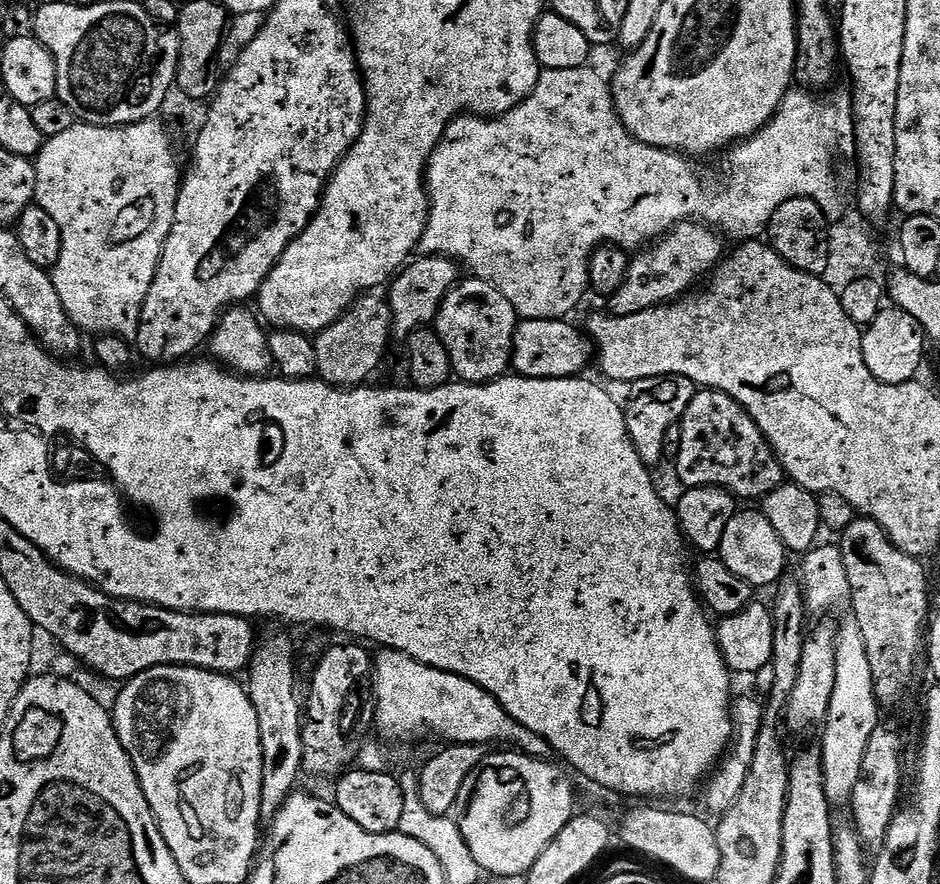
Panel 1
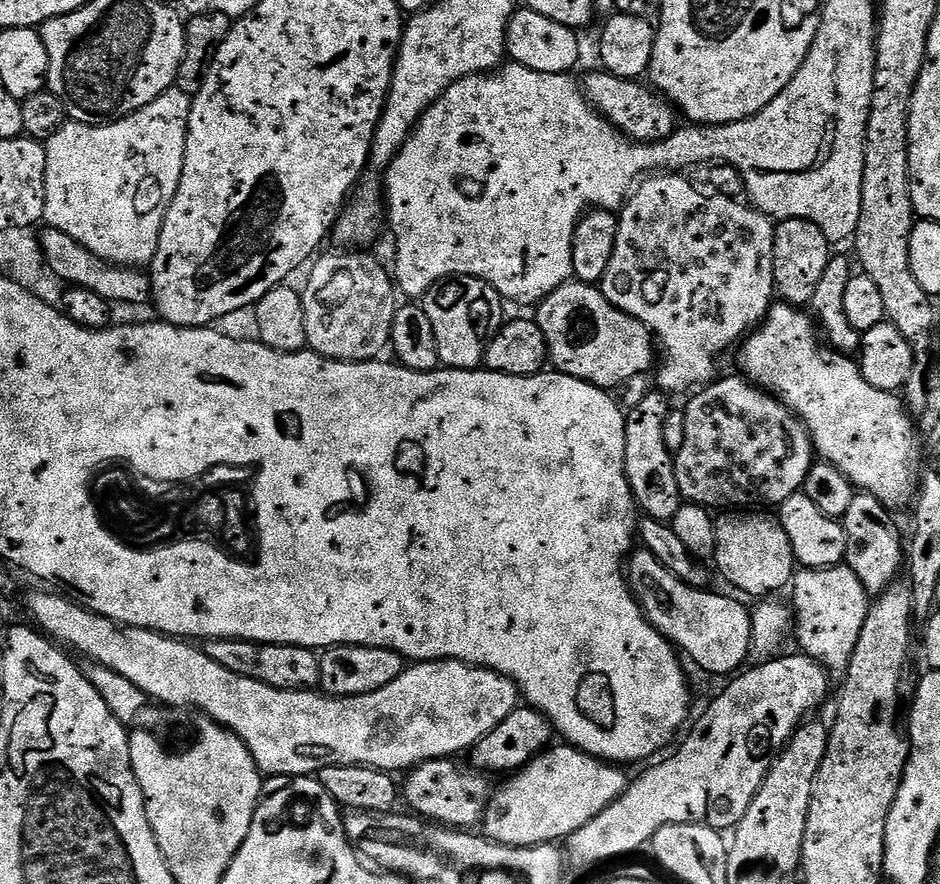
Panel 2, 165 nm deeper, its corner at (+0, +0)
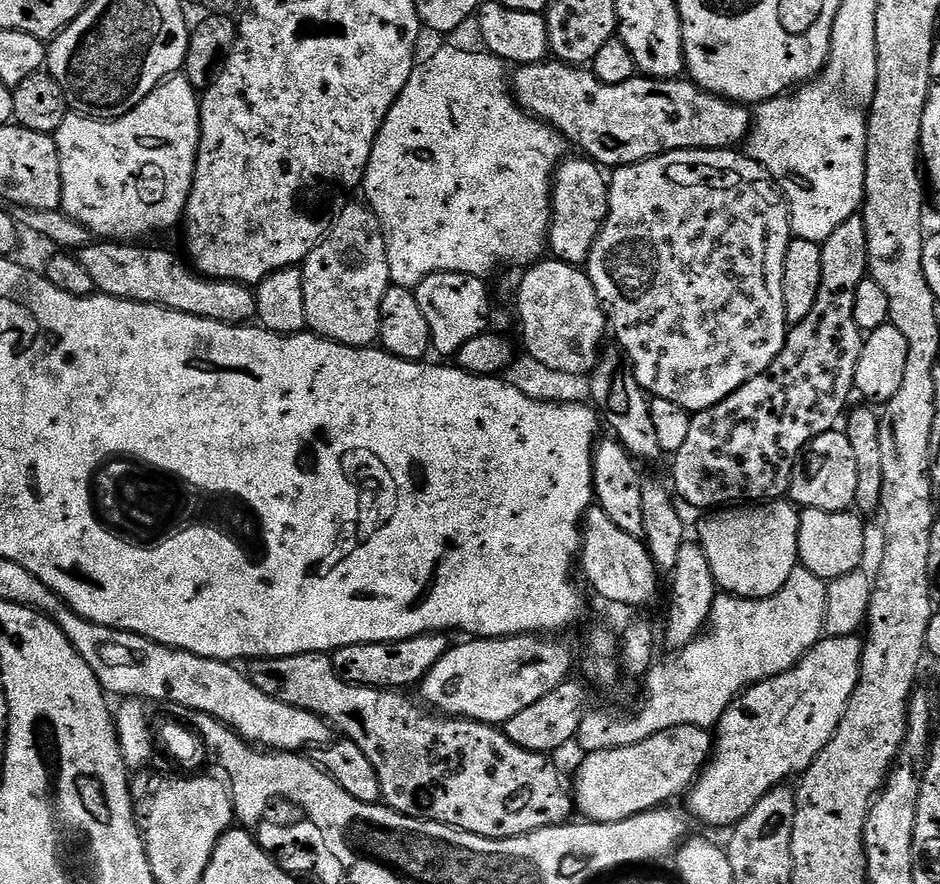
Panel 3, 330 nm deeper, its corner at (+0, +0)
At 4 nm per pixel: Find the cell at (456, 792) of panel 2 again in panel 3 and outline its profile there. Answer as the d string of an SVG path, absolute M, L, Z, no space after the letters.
M322 652L249 660L246 675L251 684L262 690L262 694L270 694L270 698L278 698L278 702L314 713L337 733L353 740L362 754L370 758L374 774L378 774L383 803L398 814L415 820L438 822L491 840L524 836L539 828L565 823L571 817L568 815L573 815L574 792L569 777L567 780L552 761L555 759L543 752L522 750L522 746L510 742L497 725L445 716L429 710L419 699L411 700L400 690L367 688L346 682L338 678L331 655Z

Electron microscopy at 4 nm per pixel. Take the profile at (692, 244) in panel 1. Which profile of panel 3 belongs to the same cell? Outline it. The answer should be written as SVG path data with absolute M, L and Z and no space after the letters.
M727 148L678 150L637 164L627 164L611 173L608 180L608 217L604 219L604 225L590 250L586 271L598 294L600 306L608 318L611 335L616 335L638 386L649 397L674 402L690 414L695 414L713 408L718 402L734 394L734 390L750 382L750 378L758 378L758 374L762 374L772 365L790 331L786 318L786 302L782 298L782 282L786 250L793 238L788 201L784 199L784 193L776 187L776 181L766 169L743 151Z

